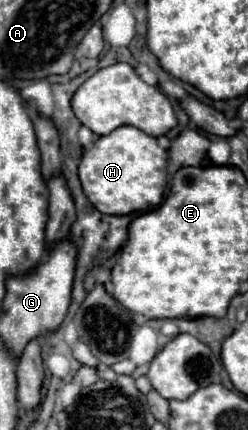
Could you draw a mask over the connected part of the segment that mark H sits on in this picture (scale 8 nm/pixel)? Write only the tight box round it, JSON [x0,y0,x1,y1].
[78,126,166,214]

